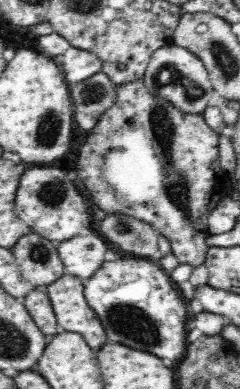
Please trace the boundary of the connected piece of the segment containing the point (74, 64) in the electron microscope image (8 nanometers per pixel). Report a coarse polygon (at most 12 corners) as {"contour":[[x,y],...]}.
{"contour":[[71,46],[55,62],[68,84],[102,71],[97,54]]}

